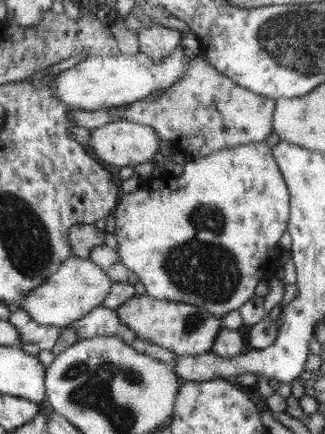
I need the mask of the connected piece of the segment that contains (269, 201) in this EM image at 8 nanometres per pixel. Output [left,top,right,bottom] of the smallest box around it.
[112,141,290,318]

